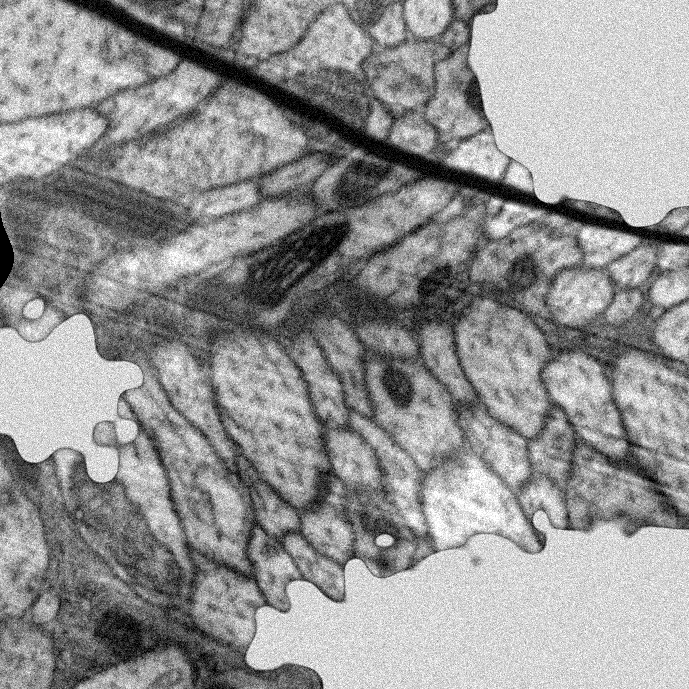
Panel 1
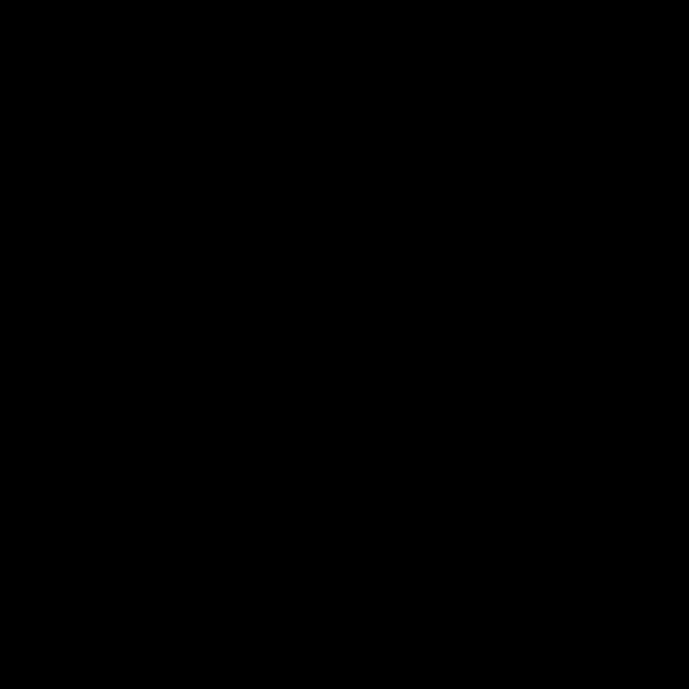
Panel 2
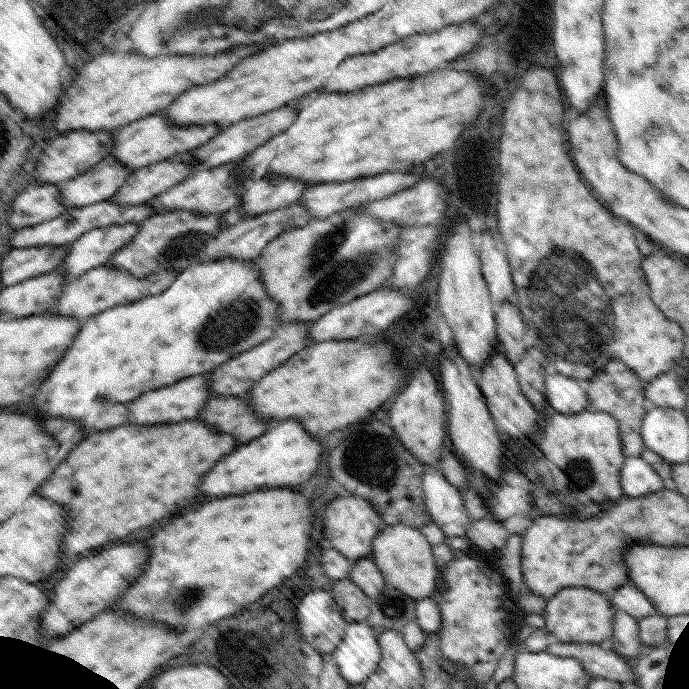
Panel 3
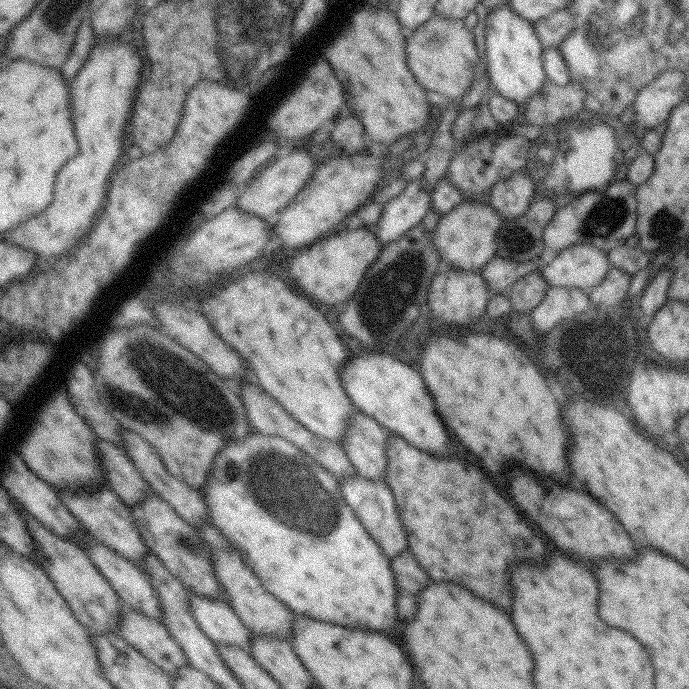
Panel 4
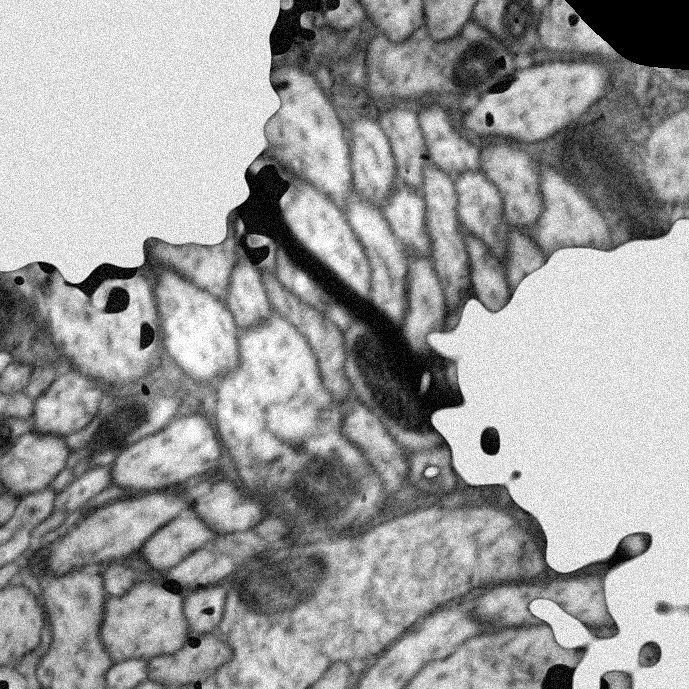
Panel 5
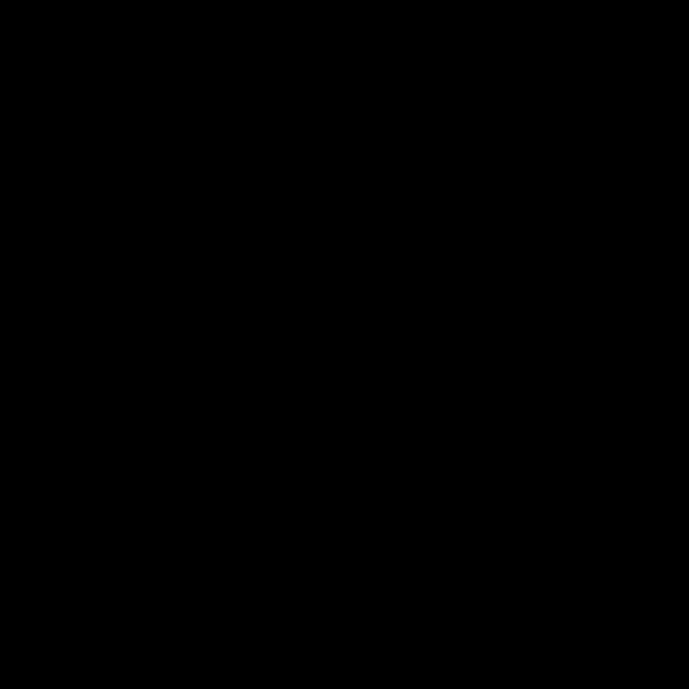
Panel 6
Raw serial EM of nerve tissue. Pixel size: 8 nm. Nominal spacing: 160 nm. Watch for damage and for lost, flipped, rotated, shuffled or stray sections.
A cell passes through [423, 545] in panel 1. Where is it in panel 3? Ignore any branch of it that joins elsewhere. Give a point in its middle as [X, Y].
[97, 290]

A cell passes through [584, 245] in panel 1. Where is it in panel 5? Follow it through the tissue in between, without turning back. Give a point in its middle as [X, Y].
[32, 464]

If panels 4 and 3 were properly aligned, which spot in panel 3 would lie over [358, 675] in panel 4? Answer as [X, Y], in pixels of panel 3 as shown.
[30, 347]

